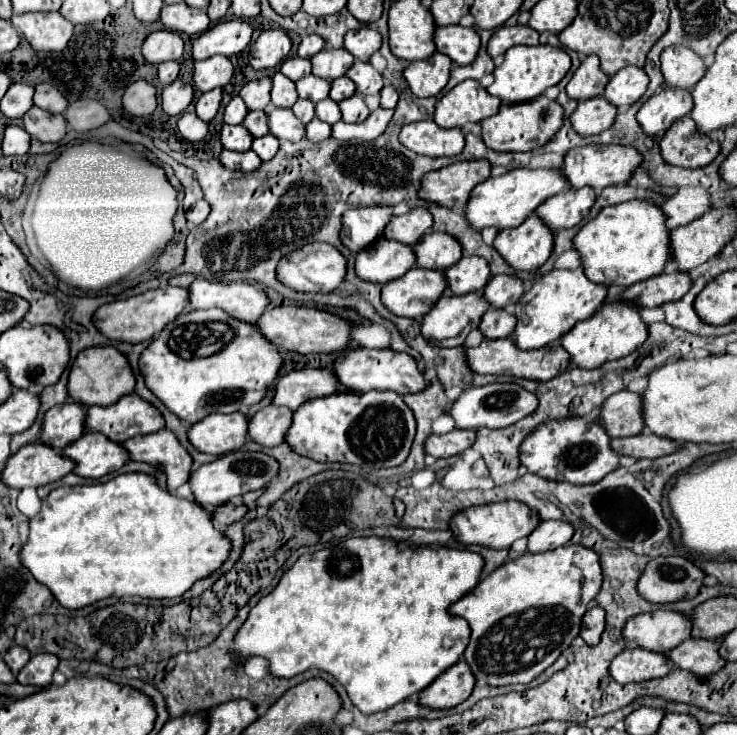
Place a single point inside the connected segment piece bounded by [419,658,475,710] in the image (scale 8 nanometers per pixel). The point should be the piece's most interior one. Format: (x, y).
(455, 686)

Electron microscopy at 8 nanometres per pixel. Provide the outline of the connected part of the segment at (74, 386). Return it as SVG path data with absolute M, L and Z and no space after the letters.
M95 346L77 354L69 374L69 398L85 406L109 406L135 390L135 374L125 354L113 346Z

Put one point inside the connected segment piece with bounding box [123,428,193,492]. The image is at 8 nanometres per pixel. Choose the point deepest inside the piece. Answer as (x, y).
(163, 448)

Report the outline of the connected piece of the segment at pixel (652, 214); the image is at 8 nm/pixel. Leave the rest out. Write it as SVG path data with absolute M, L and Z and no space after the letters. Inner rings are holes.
M631 200L617 206L603 208L597 218L589 220L573 238L575 248L581 252L583 270L591 282L605 284L605 286L631 286L633 282L641 282L645 278L653 278L665 270L665 266L671 262L669 256L673 256L671 250L671 230L667 228L667 216L661 210L661 206L653 204L651 200Z

